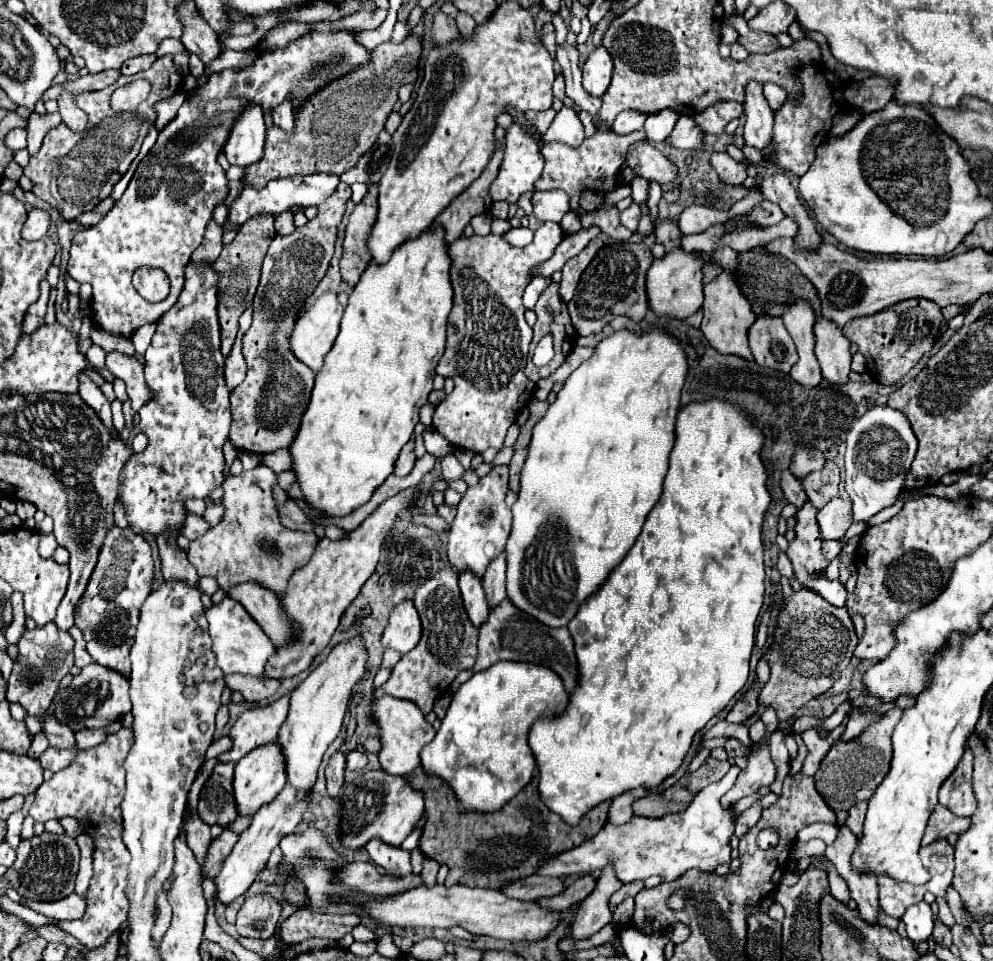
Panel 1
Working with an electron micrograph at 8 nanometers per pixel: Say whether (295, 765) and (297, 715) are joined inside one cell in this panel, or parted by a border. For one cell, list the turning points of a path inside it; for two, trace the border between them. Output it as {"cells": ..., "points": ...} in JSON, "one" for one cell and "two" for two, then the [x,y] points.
{"cells":"one","points":[[299,740]]}

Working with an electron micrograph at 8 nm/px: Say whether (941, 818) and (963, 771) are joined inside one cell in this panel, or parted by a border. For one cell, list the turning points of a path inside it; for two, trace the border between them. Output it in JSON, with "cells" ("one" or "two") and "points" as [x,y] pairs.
{"cells":"two","points":[[939,802],[942,805],[944,805],[944,807],[950,809],[950,811],[952,811],[954,815],[957,815],[958,817],[971,818]]}

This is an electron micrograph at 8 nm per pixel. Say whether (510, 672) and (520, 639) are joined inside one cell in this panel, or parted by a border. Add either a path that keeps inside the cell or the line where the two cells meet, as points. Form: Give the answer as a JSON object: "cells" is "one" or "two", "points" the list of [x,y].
{"cells":"two","points":[[476,673],[485,671],[487,668],[491,668],[493,664],[499,664],[500,661],[543,665],[545,668],[552,669],[552,671]]}

